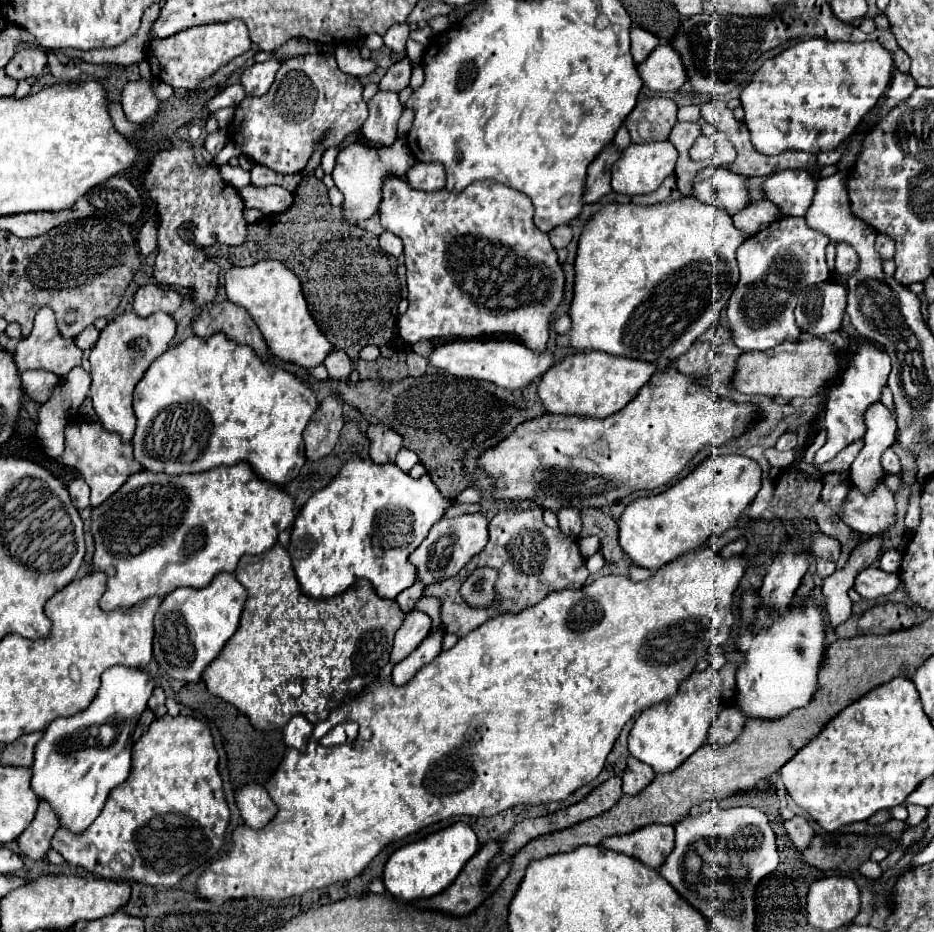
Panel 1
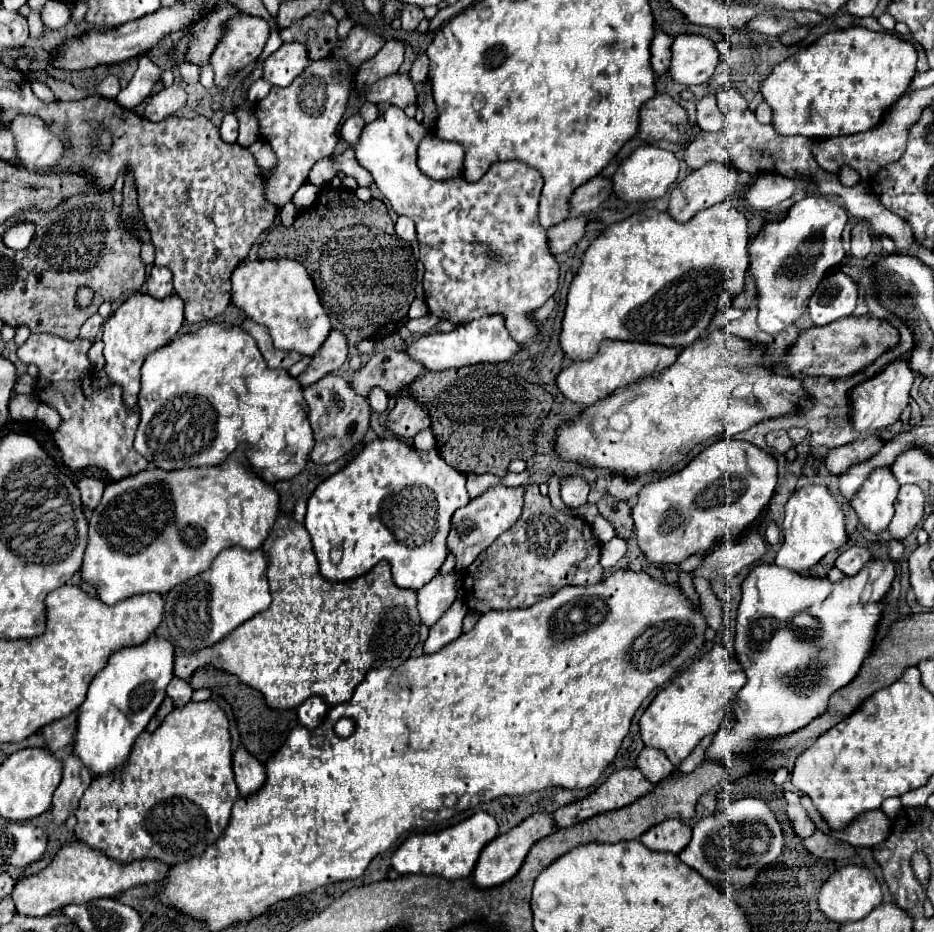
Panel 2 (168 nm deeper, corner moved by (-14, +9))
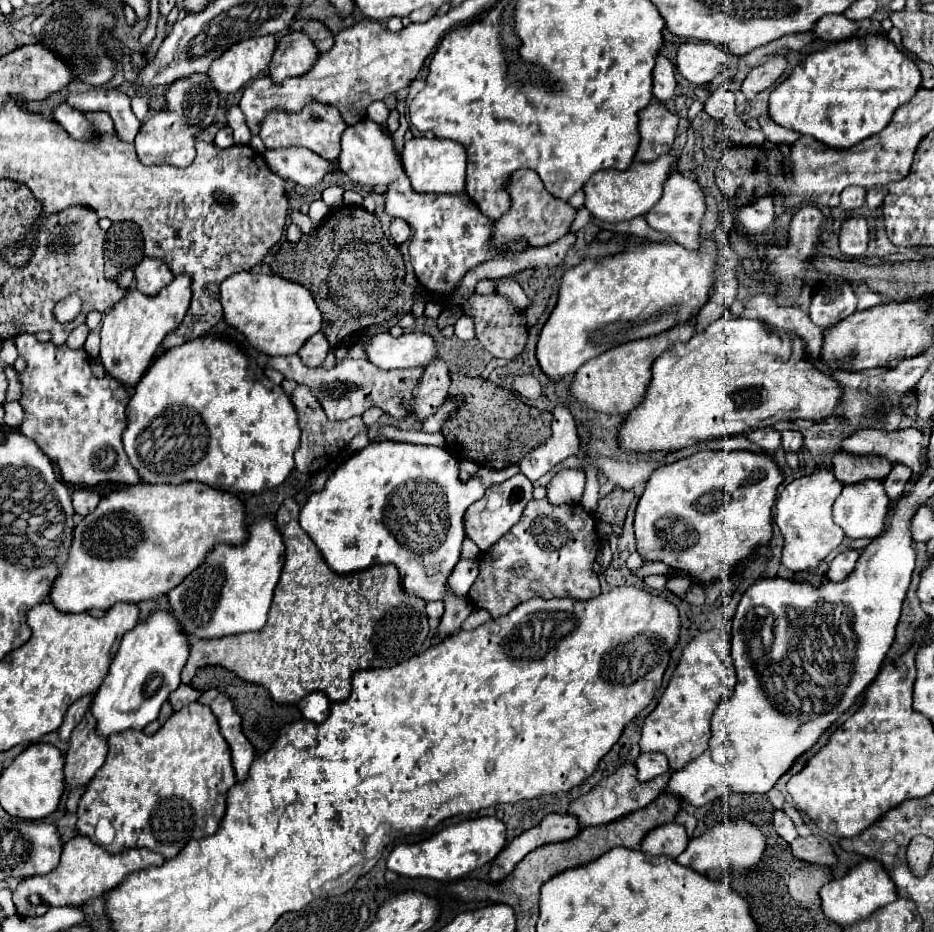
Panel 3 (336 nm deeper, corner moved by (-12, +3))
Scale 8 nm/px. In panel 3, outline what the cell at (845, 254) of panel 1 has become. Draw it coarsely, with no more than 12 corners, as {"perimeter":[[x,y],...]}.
{"perimeter":[[848,216],[840,230],[840,250],[866,252],[868,220]]}

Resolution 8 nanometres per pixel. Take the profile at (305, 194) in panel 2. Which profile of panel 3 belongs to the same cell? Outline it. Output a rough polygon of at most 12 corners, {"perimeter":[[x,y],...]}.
{"perimeter":[[322,200],[312,202],[310,220],[320,226],[330,210]]}

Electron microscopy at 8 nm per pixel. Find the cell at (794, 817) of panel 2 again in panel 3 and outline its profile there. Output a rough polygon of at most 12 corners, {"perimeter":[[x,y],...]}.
{"perimeter":[[782,810],[774,812],[772,826],[786,842],[798,836]]}

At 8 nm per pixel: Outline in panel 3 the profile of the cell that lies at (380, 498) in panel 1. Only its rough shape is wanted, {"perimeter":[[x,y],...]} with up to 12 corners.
{"perimeter":[[370,442],[308,496],[300,526],[338,574],[396,564],[444,602],[464,512],[520,474],[462,482],[444,448]]}

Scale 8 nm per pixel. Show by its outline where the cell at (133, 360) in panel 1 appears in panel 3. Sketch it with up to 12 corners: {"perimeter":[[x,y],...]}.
{"perimeter":[[188,274],[154,296],[128,288],[102,318],[106,372],[136,386],[182,322]]}

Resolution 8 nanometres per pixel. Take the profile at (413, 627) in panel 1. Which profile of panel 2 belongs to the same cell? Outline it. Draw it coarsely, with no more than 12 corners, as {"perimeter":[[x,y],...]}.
{"perimeter":[[458,574],[434,576],[418,590],[424,626],[456,600]]}

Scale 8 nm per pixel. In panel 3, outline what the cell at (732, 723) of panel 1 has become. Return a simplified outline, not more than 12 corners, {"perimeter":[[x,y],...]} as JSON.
{"perimeter":[[622,764],[568,814],[582,828],[602,826],[648,806],[664,792],[670,772],[636,780]]}

